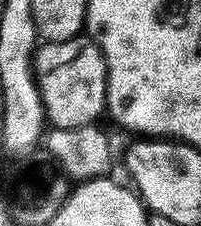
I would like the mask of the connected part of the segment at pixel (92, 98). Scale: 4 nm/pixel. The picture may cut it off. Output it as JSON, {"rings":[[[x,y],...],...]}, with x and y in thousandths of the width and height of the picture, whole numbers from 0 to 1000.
{"rings":[[[423,159],[328,186],[224,186],[189,199],[164,288],[204,447],[224,460],[229,527],[279,571],[458,558],[498,504],[527,500],[522,394],[542,323],[512,230],[478,186]]]}

